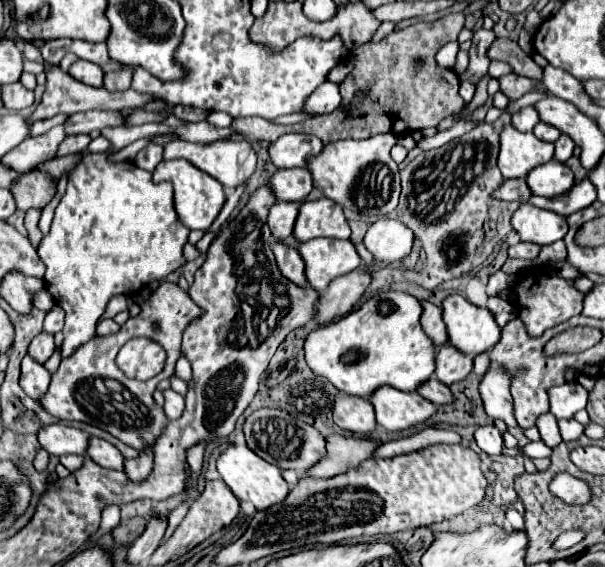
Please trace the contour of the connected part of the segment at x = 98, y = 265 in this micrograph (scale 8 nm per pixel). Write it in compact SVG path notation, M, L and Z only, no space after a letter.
M201 120L193 124L187 122L179 128L165 124L105 128L101 134L111 142L111 148L101 154L85 154L71 170L51 230L43 236L37 250L47 266L43 276L45 286L65 310L61 358L71 356L75 348L95 336L95 324L103 316L111 296L135 294L185 264L183 246L187 244L189 230L179 224L173 208L173 184L153 184L149 172L143 172L133 162L111 162L109 156L139 138L155 134L175 134L183 140L207 144L239 132L235 128L217 128Z

